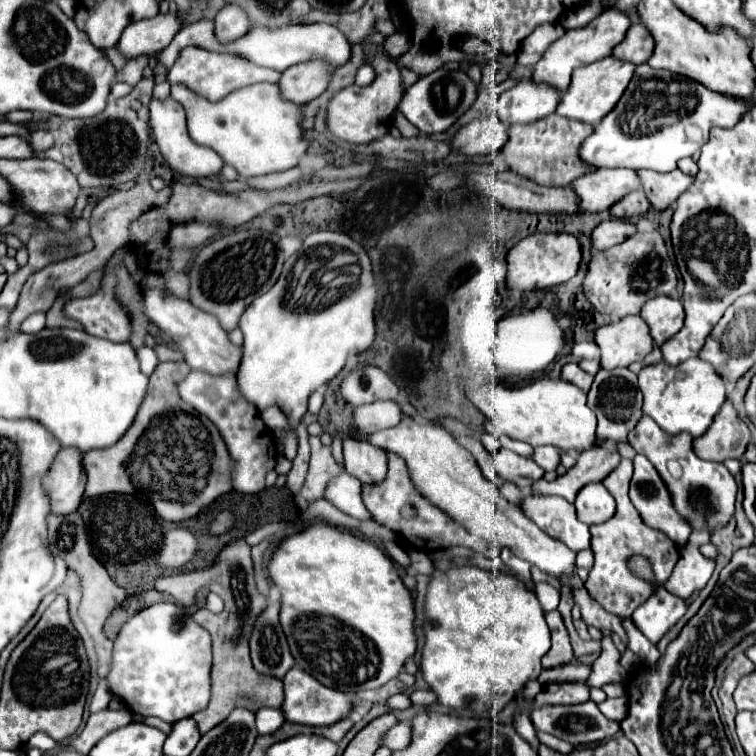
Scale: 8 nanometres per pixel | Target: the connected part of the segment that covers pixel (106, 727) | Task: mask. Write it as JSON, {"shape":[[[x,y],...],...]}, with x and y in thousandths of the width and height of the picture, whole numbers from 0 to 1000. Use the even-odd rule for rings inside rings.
{"shape":[[[138,938],[132,943],[124,943],[116,948],[114,959],[111,959],[111,967],[90,985],[82,985],[85,991],[95,991],[106,999],[114,999],[138,972],[143,972],[146,967],[156,964],[156,962],[164,962],[175,954],[175,943],[169,938],[156,938],[156,940],[146,940],[146,938]]]}

